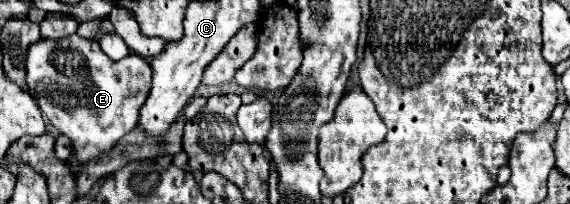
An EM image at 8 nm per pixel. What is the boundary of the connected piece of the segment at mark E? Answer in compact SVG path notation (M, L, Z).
M78 34L60 40L40 40L28 50L28 90L58 128L72 142L72 154L66 166L74 176L92 160L106 156L116 142L138 122L138 112L152 86L152 66L138 54L112 62L96 40L84 40Z

